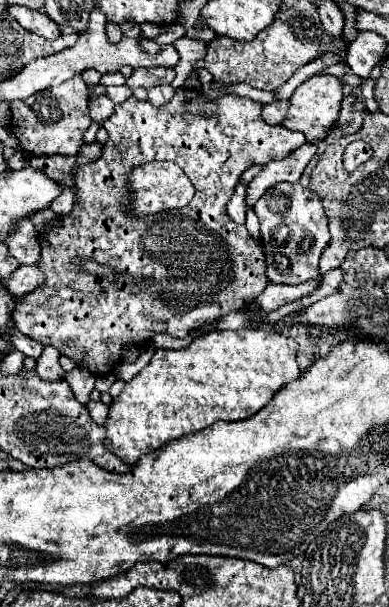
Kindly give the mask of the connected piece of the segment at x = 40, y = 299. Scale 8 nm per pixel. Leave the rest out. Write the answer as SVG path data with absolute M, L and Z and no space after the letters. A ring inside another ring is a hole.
M178 89L164 107L154 107L134 97L116 105L112 117L102 123L108 139L100 159L78 169L78 203L68 217L60 217L48 233L40 235L42 259L38 267L46 275L46 283L16 301L16 329L42 345L56 347L60 355L74 359L78 367L102 375L120 363L124 345L142 347L150 343L156 333L182 339L204 323L216 323L232 311L246 309L268 285L266 261L262 243L256 241L246 227L236 225L228 217L226 203L248 167L283 159L304 143L302 133L288 131L280 125L286 117L286 109L288 101L274 101L262 107L238 95L224 95L210 101L196 89ZM152 161L172 161L180 165L196 189L194 199L182 209L130 217L128 175L138 165Z

